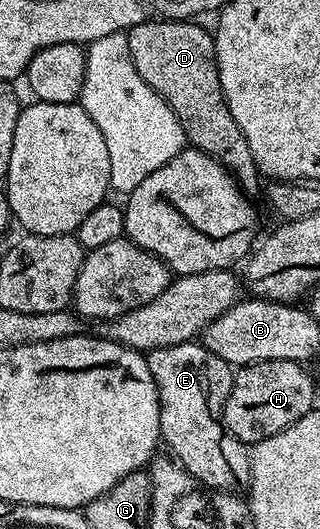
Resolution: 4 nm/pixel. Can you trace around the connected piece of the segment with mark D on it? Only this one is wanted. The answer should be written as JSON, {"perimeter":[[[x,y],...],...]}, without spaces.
{"perimeter":[[[147,18],[143,24],[132,26],[126,33],[126,37],[128,38],[128,50],[132,54],[132,62],[136,70],[140,70],[140,78],[144,78],[144,82],[148,82],[152,87],[161,89],[163,98],[176,114],[184,130],[187,145],[199,148],[204,154],[219,160],[234,175],[243,193],[251,194],[250,192],[256,191],[260,173],[252,158],[252,150],[248,150],[248,138],[244,138],[240,126],[236,126],[236,118],[232,118],[232,110],[228,110],[228,102],[222,93],[213,35],[209,31],[205,32],[198,22]]]}

